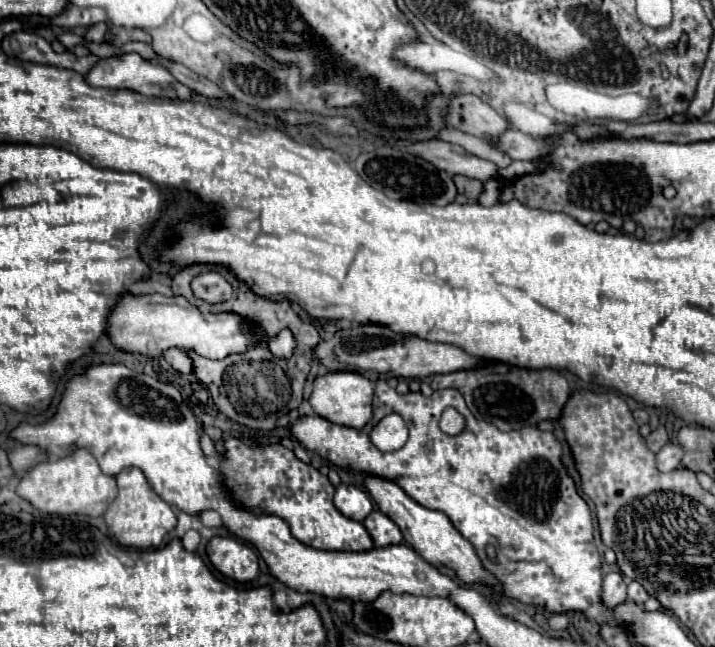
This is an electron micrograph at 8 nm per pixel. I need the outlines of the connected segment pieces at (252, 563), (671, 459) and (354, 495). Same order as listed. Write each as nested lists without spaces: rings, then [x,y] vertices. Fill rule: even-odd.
[[[213,537],[207,545],[207,555],[225,577],[239,583],[253,581],[259,573],[259,557],[255,549],[235,537]]]
[[[667,443],[659,453],[657,453],[657,469],[663,473],[669,473],[681,465],[683,449],[675,443]]]
[[[341,483],[335,489],[333,503],[335,503],[337,511],[341,511],[345,517],[355,519],[355,521],[363,521],[367,517],[367,513],[373,511],[373,505],[371,505],[367,493],[353,487],[353,485],[343,485]]]

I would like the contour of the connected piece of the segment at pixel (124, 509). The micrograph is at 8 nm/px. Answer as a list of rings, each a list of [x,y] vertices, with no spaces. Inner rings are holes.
[[[135,467],[123,469],[115,479],[117,479],[119,493],[105,513],[105,523],[111,531],[111,535],[123,547],[143,549],[143,547],[161,545],[163,537],[177,525],[177,517],[175,517],[171,505],[167,505],[159,495],[155,495],[151,491],[151,487],[147,485],[147,479],[145,479],[141,469],[135,469]]]

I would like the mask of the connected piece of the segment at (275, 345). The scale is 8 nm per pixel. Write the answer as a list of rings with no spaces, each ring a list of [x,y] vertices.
[[[281,331],[277,337],[273,337],[273,339],[269,341],[269,349],[271,349],[271,353],[273,353],[275,357],[279,357],[279,359],[291,357],[291,353],[293,353],[293,349],[295,349],[295,339],[293,339],[291,331]]]

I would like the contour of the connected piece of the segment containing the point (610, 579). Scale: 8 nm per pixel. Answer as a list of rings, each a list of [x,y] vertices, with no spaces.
[[[611,571],[603,575],[603,603],[615,607],[627,599],[627,581],[621,571]]]

